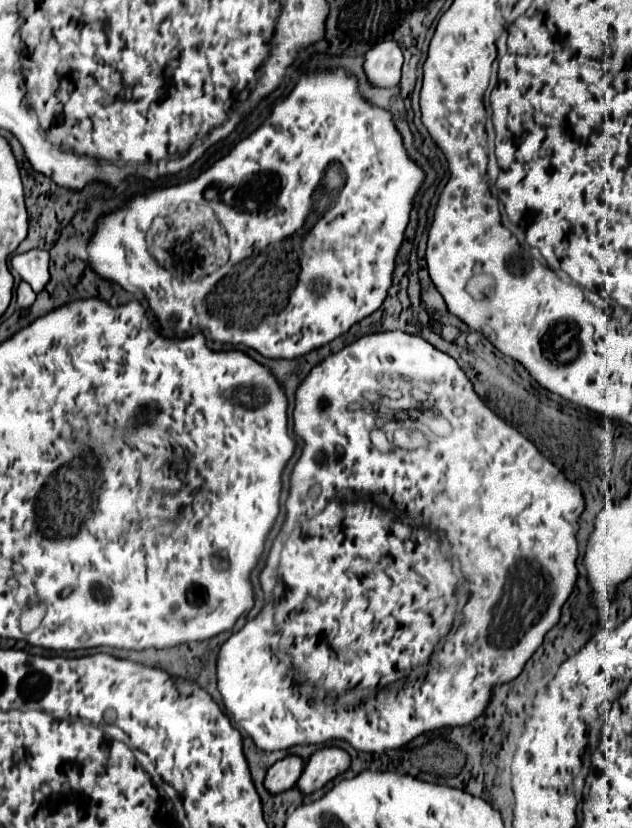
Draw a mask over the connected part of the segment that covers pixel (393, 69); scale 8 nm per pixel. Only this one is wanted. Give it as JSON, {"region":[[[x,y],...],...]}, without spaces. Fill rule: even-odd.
{"region":[[[386,40],[366,52],[364,72],[374,86],[396,86],[400,82],[402,62],[404,56],[400,44]]]}

